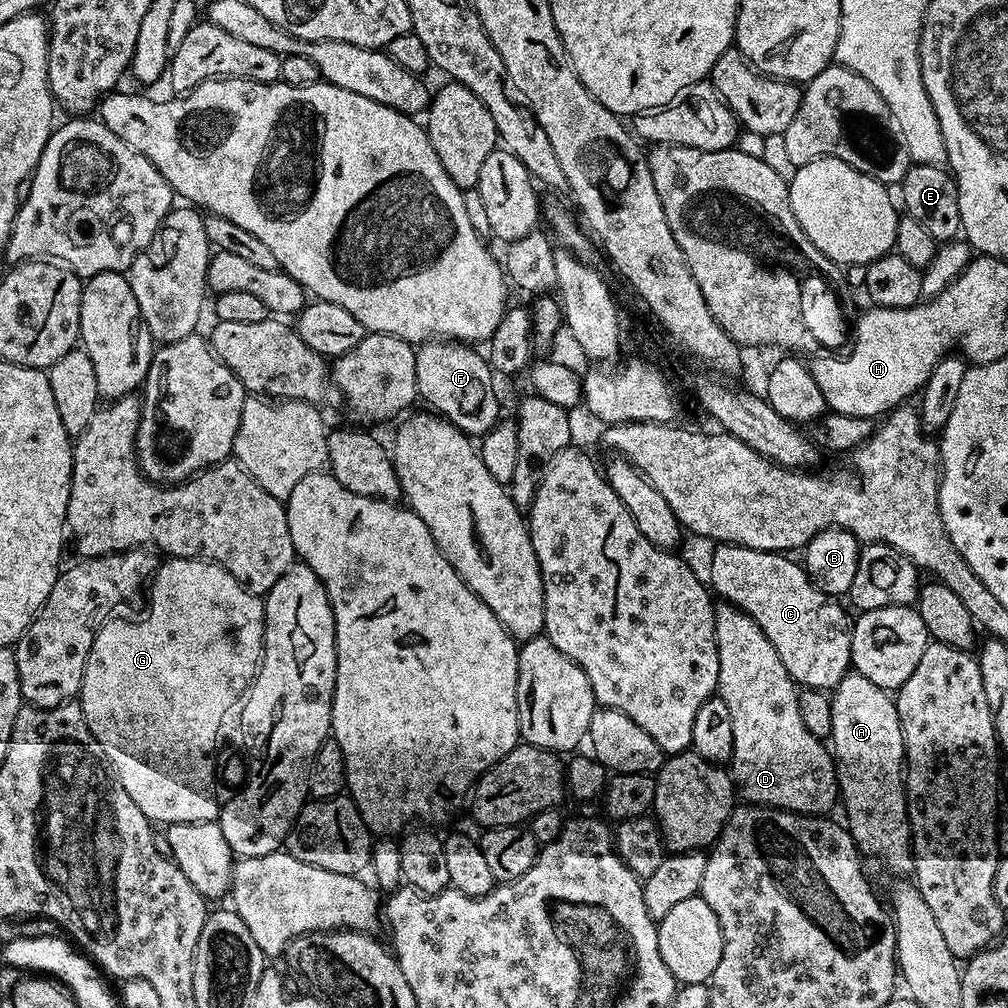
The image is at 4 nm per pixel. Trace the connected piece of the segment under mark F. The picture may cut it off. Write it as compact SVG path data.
M425 342L416 348L416 391L421 401L425 400L427 407L431 409L433 413L439 414L448 420L455 428L459 428L465 436L469 438L482 438L487 432L496 425L497 420L501 419L502 412L500 412L500 400L496 397L496 388L492 385L492 379L494 379L494 373L491 364L483 355L480 356L475 352L475 347L469 346L464 342Z

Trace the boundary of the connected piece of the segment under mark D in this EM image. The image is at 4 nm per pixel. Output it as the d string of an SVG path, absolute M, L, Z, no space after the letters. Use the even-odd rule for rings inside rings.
M733 604L715 605L714 634L718 646L718 682L716 692L730 710L734 729L734 750L730 761L730 775L737 793L745 796L747 803L761 808L781 808L784 812L798 812L801 816L823 817L838 804L836 762L829 745L810 734L799 714L799 691L790 678L778 650L770 646L770 638L762 634L758 622Z

